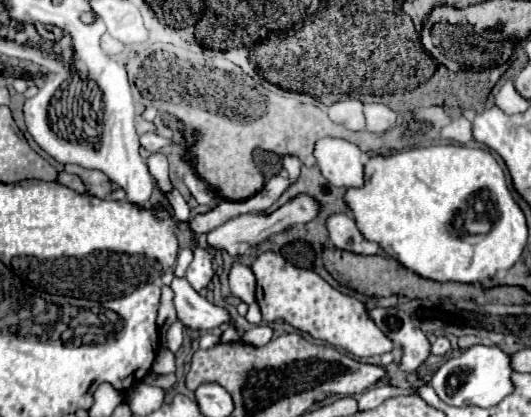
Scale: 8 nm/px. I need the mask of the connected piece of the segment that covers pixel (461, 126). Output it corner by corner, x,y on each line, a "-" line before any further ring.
459,116
459,118
455,118
453,122
449,122
447,126
441,128
439,138
441,140
453,140
457,144
467,144
467,142
473,140
473,136
471,136
471,122
467,118

